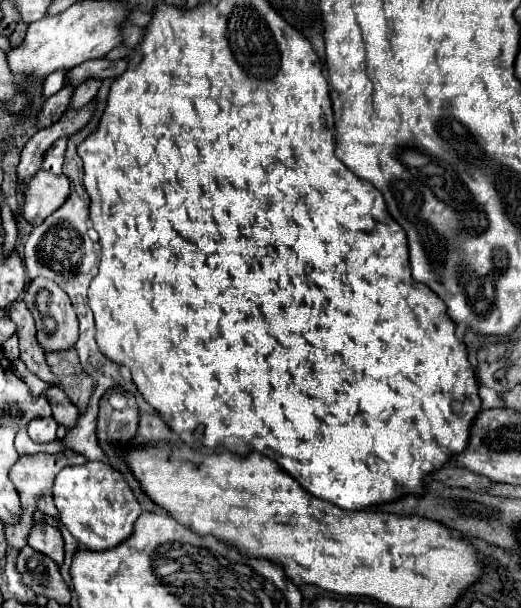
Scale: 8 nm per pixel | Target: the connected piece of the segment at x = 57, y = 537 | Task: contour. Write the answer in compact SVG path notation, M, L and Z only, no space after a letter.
M35 524L31 534L29 534L29 546L35 548L37 552L49 556L53 562L57 562L59 566L63 564L63 536L57 528L49 526L49 524Z

